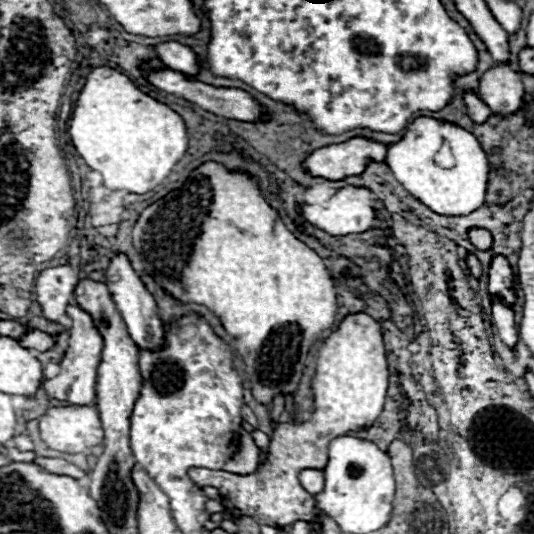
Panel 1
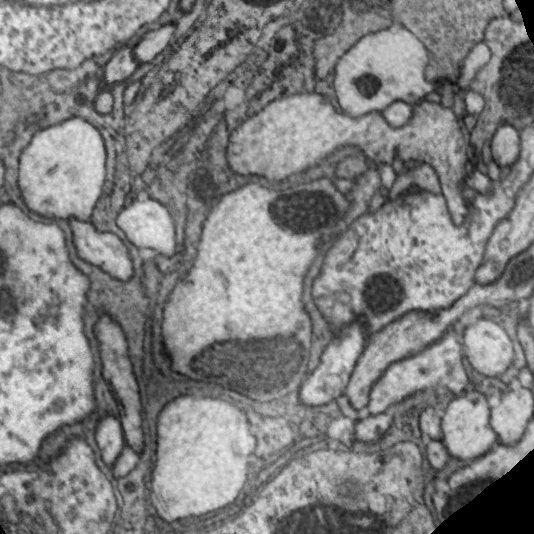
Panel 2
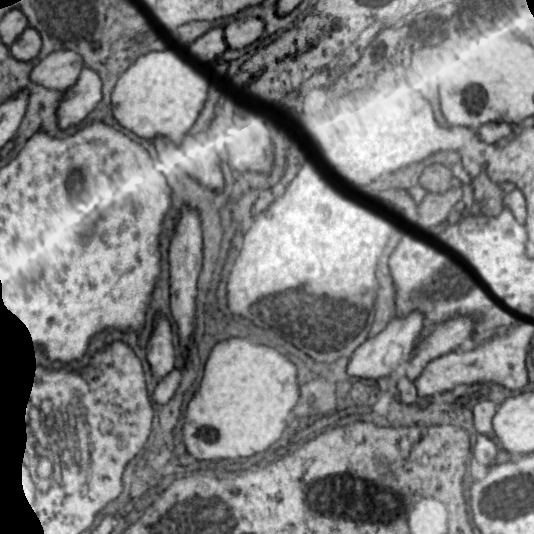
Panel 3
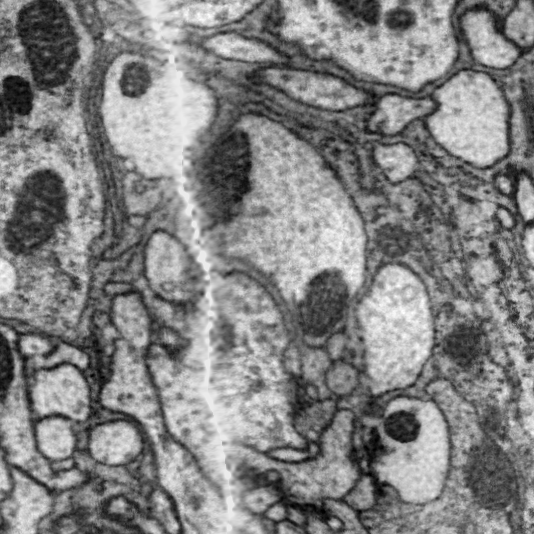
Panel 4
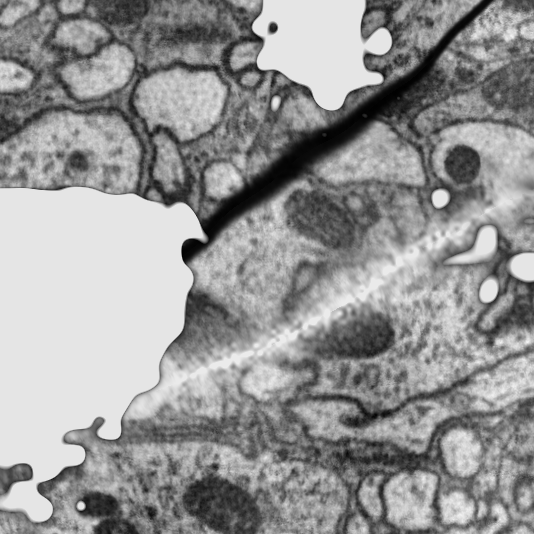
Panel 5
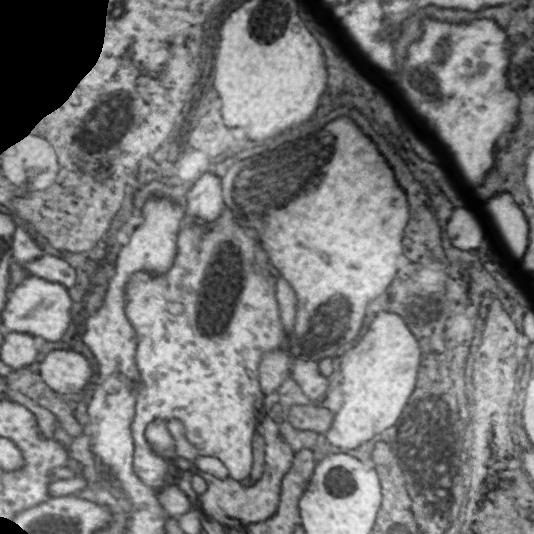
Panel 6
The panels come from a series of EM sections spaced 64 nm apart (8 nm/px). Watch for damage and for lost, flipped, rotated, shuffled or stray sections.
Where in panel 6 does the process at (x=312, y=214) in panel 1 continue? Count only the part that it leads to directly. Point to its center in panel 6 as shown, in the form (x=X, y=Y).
(x=467, y=232)

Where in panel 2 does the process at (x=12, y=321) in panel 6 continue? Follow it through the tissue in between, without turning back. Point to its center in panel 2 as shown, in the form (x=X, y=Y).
(x=468, y=433)

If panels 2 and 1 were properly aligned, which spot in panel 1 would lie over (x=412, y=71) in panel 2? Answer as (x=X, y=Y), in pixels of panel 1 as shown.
(x=340, y=511)

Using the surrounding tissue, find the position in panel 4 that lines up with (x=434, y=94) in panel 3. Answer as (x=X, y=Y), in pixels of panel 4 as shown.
(x=418, y=397)

